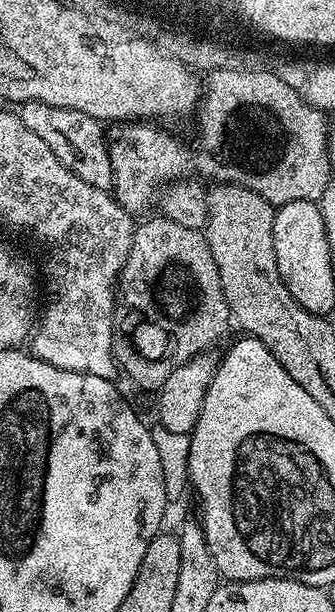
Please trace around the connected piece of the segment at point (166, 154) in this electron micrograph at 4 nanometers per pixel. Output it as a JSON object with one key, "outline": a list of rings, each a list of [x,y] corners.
{"outline":[[[114,122],[109,125],[106,134],[114,175],[112,195],[119,206],[131,214],[138,214],[141,208],[149,206],[154,195],[154,199],[159,195],[158,180],[170,182],[181,177],[190,160],[185,146],[176,137],[158,128],[161,127],[154,122]]]}

